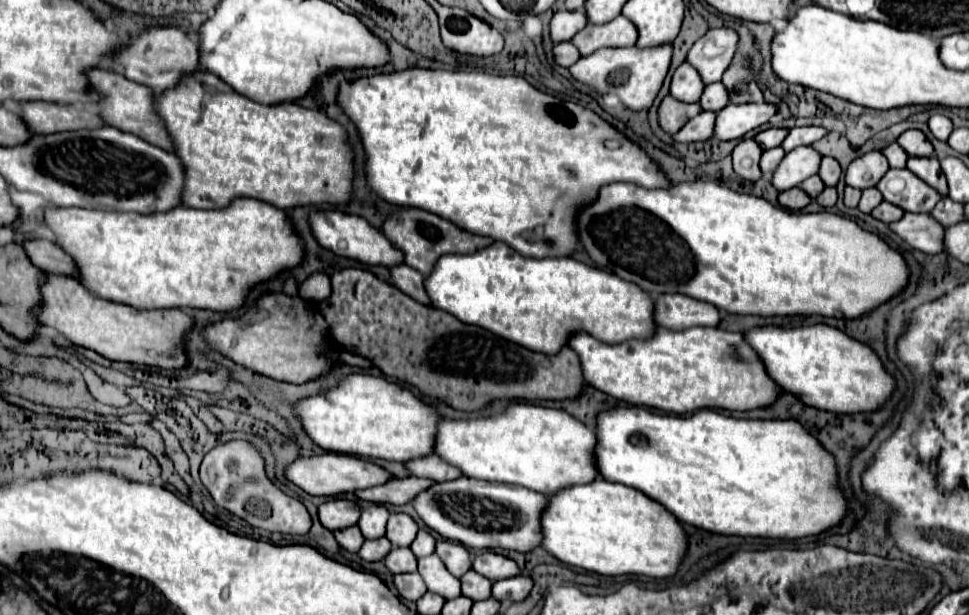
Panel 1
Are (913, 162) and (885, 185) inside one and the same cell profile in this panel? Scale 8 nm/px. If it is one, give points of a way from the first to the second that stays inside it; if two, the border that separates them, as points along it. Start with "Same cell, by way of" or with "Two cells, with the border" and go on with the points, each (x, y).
Two cells, with the border (907, 168), (943, 196)

